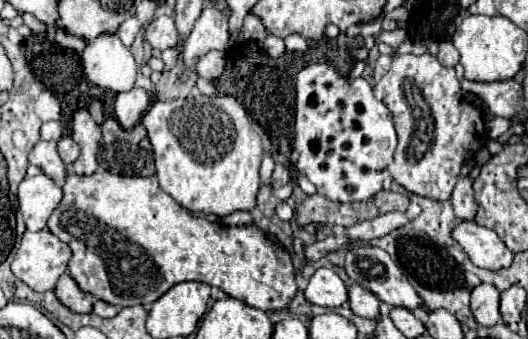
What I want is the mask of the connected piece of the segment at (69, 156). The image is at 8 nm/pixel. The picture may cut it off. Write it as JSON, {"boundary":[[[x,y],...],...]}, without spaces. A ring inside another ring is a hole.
{"boundary":[[[62,137],[60,141],[58,141],[58,153],[60,153],[60,157],[62,157],[62,161],[70,167],[74,161],[76,161],[76,157],[78,157],[78,145],[70,139],[70,137]]]}

